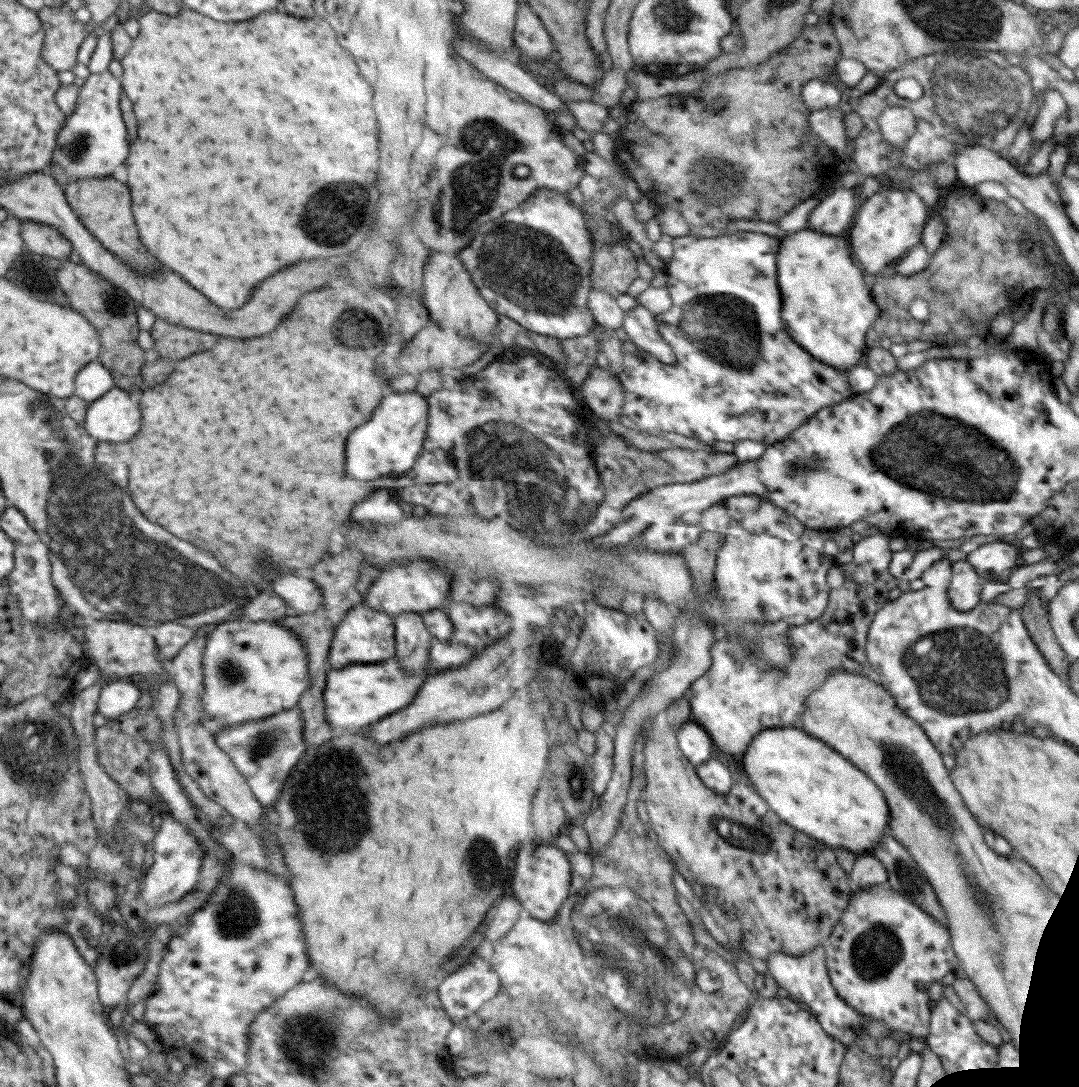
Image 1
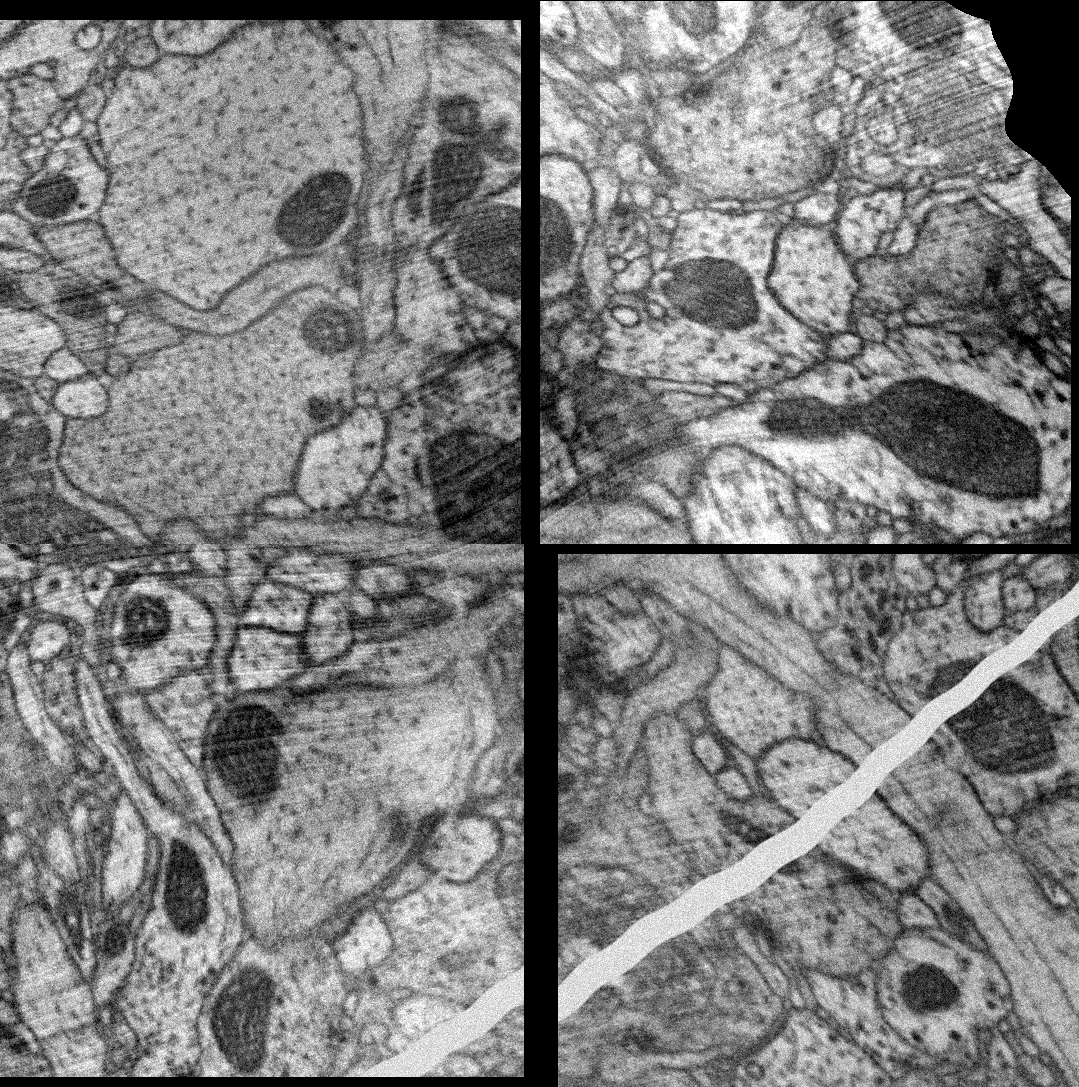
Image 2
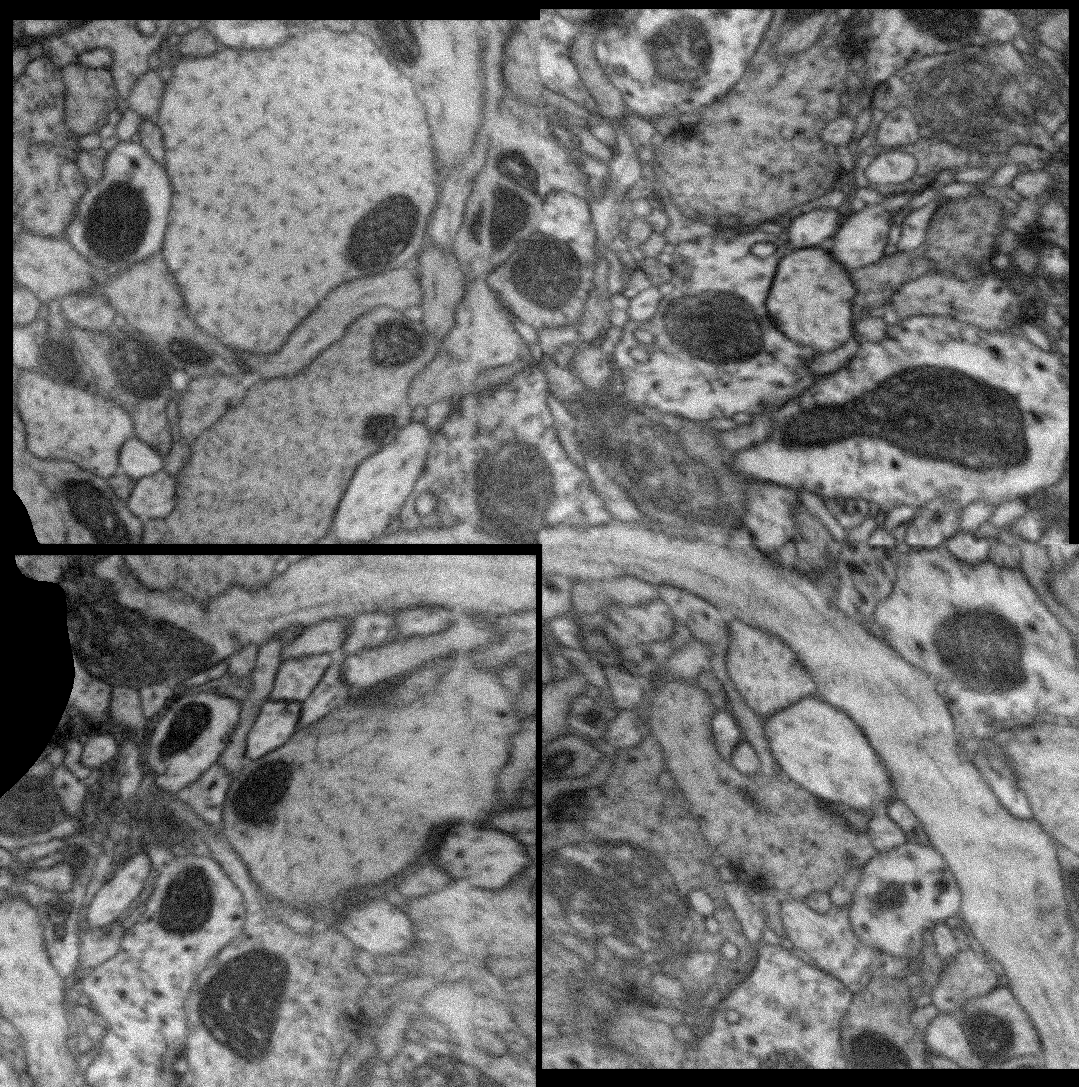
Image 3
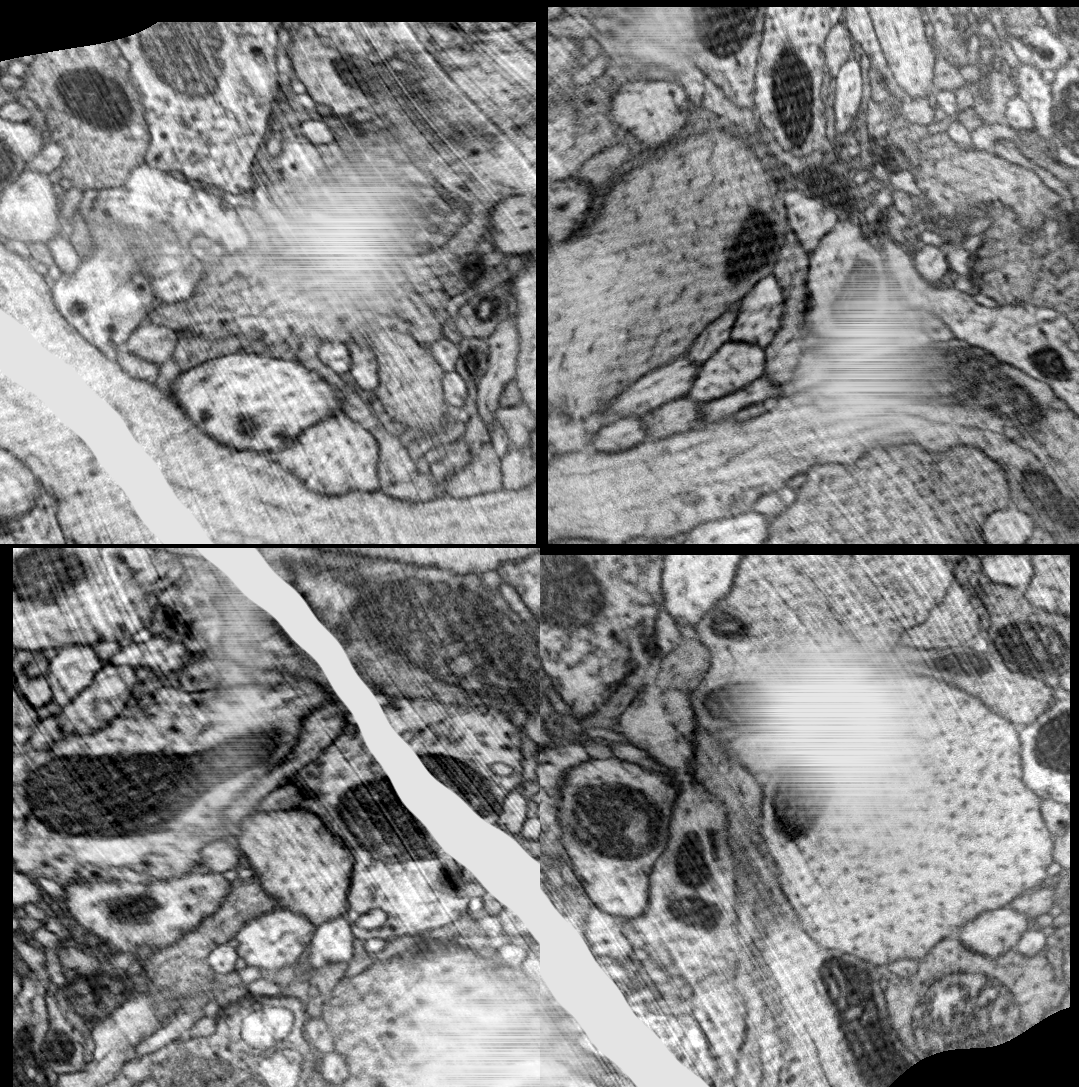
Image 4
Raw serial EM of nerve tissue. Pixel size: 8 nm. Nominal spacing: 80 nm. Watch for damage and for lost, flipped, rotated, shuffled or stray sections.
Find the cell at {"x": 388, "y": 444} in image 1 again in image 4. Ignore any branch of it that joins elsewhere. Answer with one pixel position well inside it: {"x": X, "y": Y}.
{"x": 697, "y": 566}

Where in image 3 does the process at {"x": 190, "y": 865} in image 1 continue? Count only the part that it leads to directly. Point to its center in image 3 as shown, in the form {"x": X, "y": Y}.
{"x": 115, "y": 896}

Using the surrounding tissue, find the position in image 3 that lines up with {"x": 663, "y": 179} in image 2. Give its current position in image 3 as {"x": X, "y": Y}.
{"x": 657, "y": 215}

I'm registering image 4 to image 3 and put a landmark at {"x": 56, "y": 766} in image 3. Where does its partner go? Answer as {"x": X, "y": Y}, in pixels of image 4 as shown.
{"x": 953, "y": 238}

